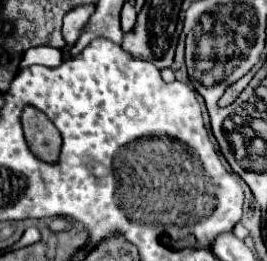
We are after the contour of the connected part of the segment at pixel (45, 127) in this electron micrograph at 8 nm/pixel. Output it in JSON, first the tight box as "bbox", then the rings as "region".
{"bbox":[21,108,61,162],"region":[[[33,108],[33,114],[23,114],[21,122],[23,122],[25,140],[31,152],[45,162],[51,162],[51,160],[55,162],[61,150],[61,134],[49,122],[49,118],[37,108]]]}

